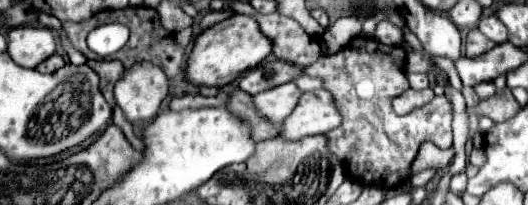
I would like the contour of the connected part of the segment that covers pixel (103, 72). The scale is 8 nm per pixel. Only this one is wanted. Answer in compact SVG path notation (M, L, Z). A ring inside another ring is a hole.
M97 59L97 61L87 61L101 77L101 93L107 99L107 103L111 107L115 107L115 99L113 99L113 85L115 81L121 77L123 73L123 65L121 61L107 61L107 59Z

